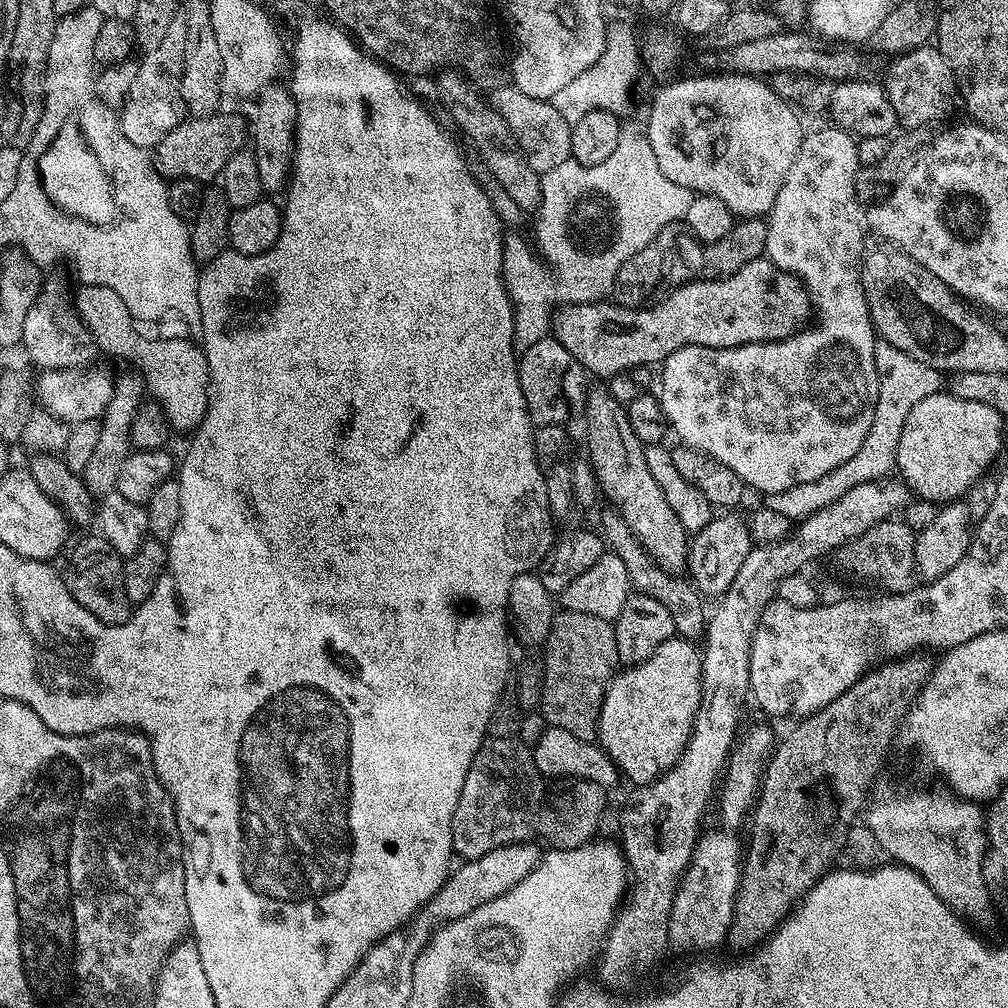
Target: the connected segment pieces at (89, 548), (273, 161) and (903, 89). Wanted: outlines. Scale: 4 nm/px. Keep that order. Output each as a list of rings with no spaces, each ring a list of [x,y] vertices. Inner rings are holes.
[[[88,536],[73,550],[68,560],[66,583],[73,598],[86,610],[90,610],[94,618],[107,624],[124,624],[132,617],[134,606],[130,598],[126,598],[124,560],[103,536]]]
[[[283,83],[269,84],[255,97],[256,113],[250,116],[250,151],[256,155],[258,162],[258,182],[262,182],[264,192],[285,191],[292,171],[292,160],[296,156],[296,103],[291,91],[283,88]]]
[[[925,46],[915,48],[909,52],[903,52],[900,56],[891,61],[888,68],[888,77],[882,80],[885,92],[888,93],[890,106],[894,106],[897,125],[903,128],[924,128],[927,124],[932,124],[935,120],[940,120],[952,108],[952,103],[957,103],[958,89],[956,86],[956,76],[950,70],[946,58],[939,48],[935,46]]]

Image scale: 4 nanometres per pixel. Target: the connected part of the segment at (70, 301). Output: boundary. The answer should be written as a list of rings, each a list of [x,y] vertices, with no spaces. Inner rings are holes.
[[[60,280],[43,281],[36,301],[30,306],[22,327],[22,349],[37,364],[37,369],[60,372],[64,368],[81,369],[91,365],[98,349],[88,328],[76,312],[73,293]]]

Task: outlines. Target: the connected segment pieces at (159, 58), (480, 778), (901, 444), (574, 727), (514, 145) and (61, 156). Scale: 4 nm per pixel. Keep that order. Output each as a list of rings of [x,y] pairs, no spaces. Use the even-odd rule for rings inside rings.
[[[177,11],[174,22],[170,22],[170,30],[166,30],[166,38],[158,42],[158,46],[147,49],[143,53],[144,60],[138,63],[138,74],[130,82],[130,94],[123,108],[119,109],[120,129],[126,138],[130,138],[133,149],[155,149],[156,143],[174,126],[185,119],[186,109],[180,93],[180,83],[184,77],[184,55],[186,54],[186,14]]]
[[[515,735],[510,736],[492,736],[485,739],[484,745],[478,750],[478,754],[474,754],[474,762],[470,762],[470,770],[466,770],[466,782],[462,782],[462,794],[458,798],[458,806],[454,810],[454,818],[452,819],[452,851],[461,861],[477,860],[482,858],[484,854],[490,854],[492,850],[498,850],[502,846],[510,846],[511,844],[522,844],[533,839],[532,835],[538,832],[538,817],[542,812],[542,805],[545,803],[544,796],[545,777],[542,776],[535,765],[533,749],[529,745],[524,744]]]
[[[941,390],[922,398],[910,410],[910,418],[906,418],[906,426],[902,426],[902,438],[898,438],[898,454],[895,471],[899,479],[921,500],[933,502],[956,502],[967,493],[969,488],[978,482],[980,477],[989,471],[988,468],[996,460],[1000,447],[1004,444],[1005,417],[998,414],[990,406],[982,406],[982,402],[963,400],[952,395],[951,391]]]
[[[563,610],[557,611],[552,617],[552,625],[550,626],[550,634],[548,639],[542,645],[542,655],[544,658],[544,682],[543,688],[538,697],[538,711],[544,716],[547,727],[561,727],[563,730],[568,730],[576,739],[595,741],[598,736],[598,729],[600,727],[600,711],[602,710],[602,702],[604,695],[608,689],[608,684],[611,682],[613,676],[618,671],[620,659],[618,658],[618,646],[616,645],[616,629],[613,621],[603,620],[602,618],[594,618],[594,614],[578,614],[577,612],[566,612]]]
[[[444,70],[436,78],[436,92],[440,95],[445,110],[452,115],[457,126],[472,139],[473,146],[480,151],[480,156],[488,167],[487,175],[495,180],[498,186],[502,186],[502,190],[506,190],[506,194],[510,194],[510,198],[514,198],[514,202],[518,202],[518,206],[526,214],[532,214],[535,208],[537,211],[544,202],[544,191],[540,185],[541,173],[534,171],[528,157],[520,149],[520,144],[512,133],[512,127],[504,121],[499,110],[486,99],[485,93],[463,72]]]
[[[70,111],[66,116],[64,127],[55,139],[57,148],[49,149],[47,153],[41,155],[43,166],[39,169],[42,185],[46,189],[48,199],[53,205],[58,202],[58,194],[82,194],[82,222],[96,225],[109,225],[114,214],[114,198],[108,190],[110,182],[102,170],[98,154],[95,153],[95,144],[92,144],[92,136],[88,138],[88,124],[80,120],[80,116],[75,117],[76,112]],[[84,166],[90,166],[84,170]],[[98,172],[98,174],[94,174]]]

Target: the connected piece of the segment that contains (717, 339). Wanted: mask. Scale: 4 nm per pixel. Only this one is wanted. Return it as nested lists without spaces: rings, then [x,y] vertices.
[[[761,258],[746,262],[742,270],[734,270],[734,274],[721,280],[691,279],[651,306],[625,308],[615,302],[589,302],[557,307],[550,332],[558,342],[562,342],[562,346],[566,346],[566,350],[570,350],[570,354],[574,354],[585,373],[607,378],[625,372],[627,368],[659,365],[667,356],[674,354],[674,350],[682,350],[682,346],[691,344],[707,348],[737,348],[743,344],[785,340],[801,331],[813,316],[812,298],[804,289],[804,283],[794,274],[774,266],[772,260]]]

